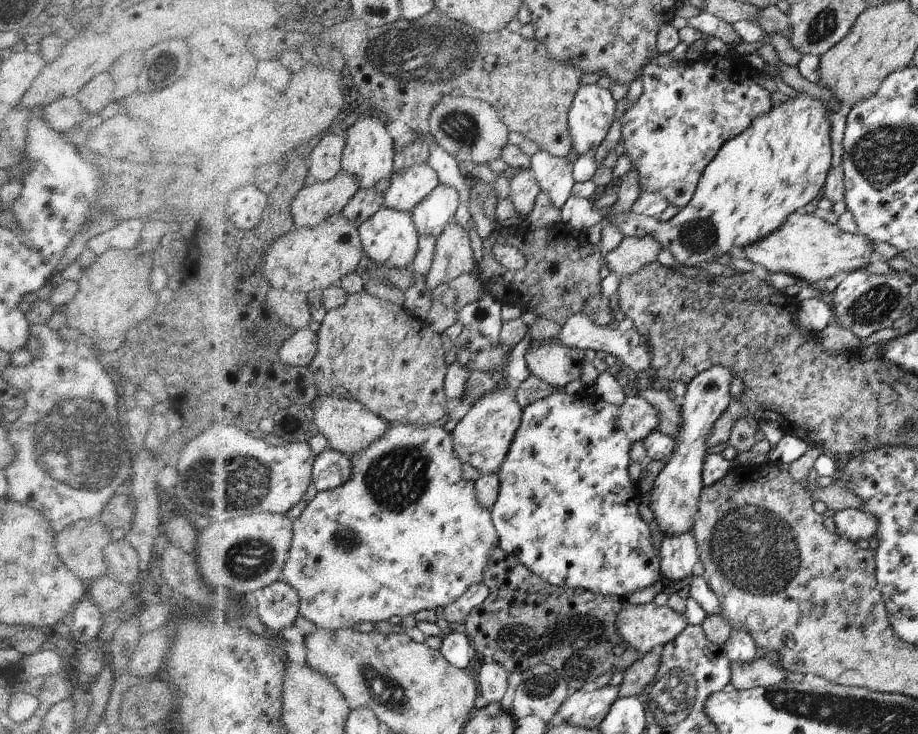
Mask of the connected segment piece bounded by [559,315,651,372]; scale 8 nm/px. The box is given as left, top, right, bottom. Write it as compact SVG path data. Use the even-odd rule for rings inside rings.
M572 315L563 324L559 338L563 344L570 348L574 347L583 351L591 348L596 352L608 352L608 354L622 360L634 372L646 371L651 367L651 358L643 341L643 336L634 326L627 331L622 331L615 325L606 327L596 325L586 315Z

